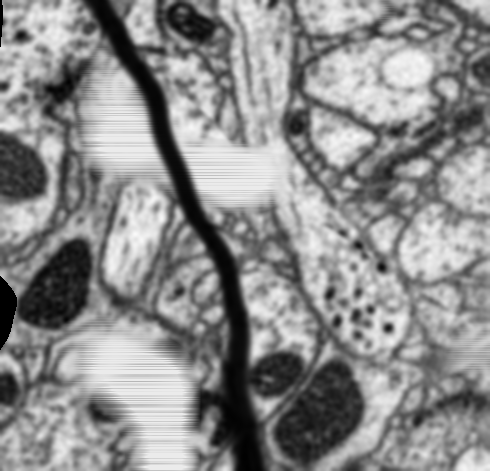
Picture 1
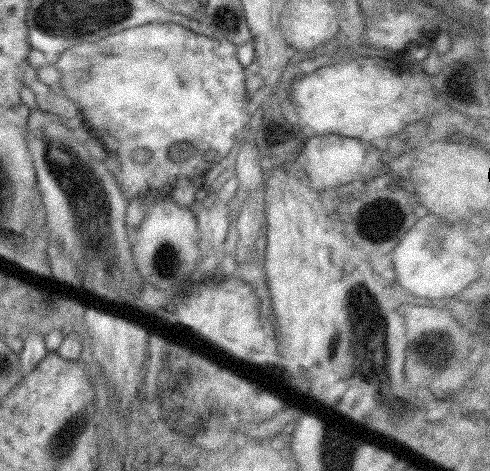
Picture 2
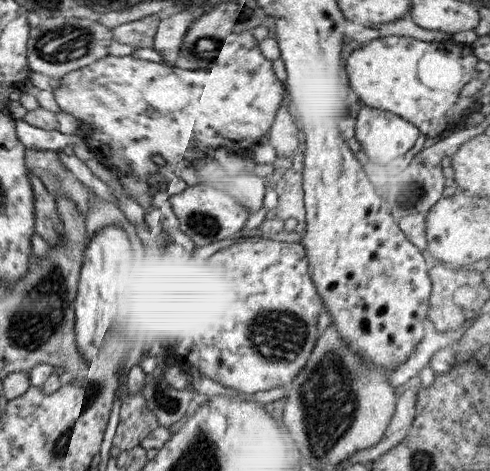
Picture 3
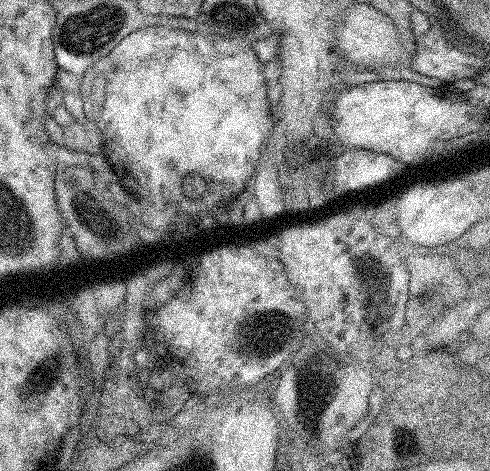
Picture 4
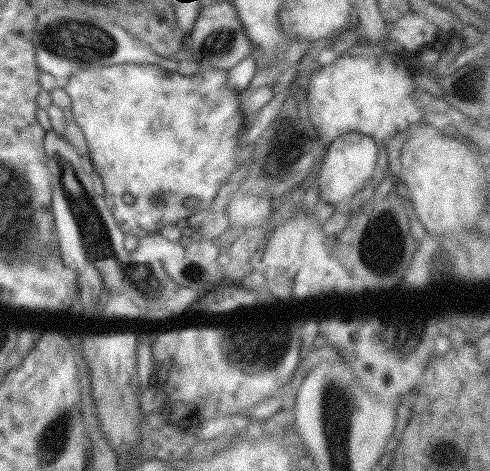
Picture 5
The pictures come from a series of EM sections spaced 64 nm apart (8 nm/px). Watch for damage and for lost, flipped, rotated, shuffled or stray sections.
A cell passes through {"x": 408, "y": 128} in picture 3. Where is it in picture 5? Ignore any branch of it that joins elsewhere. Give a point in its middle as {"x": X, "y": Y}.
{"x": 347, "y": 166}

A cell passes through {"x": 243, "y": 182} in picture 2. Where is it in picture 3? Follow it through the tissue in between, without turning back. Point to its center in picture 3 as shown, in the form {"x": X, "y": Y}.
{"x": 284, "y": 139}

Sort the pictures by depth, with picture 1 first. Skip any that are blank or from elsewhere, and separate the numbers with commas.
1, 3, 4, 2, 5

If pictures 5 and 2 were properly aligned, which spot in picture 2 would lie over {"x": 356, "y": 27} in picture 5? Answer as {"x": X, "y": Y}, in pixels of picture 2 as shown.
{"x": 335, "y": 38}

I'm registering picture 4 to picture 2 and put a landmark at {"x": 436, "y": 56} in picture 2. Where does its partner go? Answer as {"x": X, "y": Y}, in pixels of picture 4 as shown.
{"x": 481, "y": 88}

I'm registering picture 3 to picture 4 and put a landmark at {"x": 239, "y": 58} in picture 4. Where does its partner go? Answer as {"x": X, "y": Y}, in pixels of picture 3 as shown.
{"x": 238, "y": 44}

